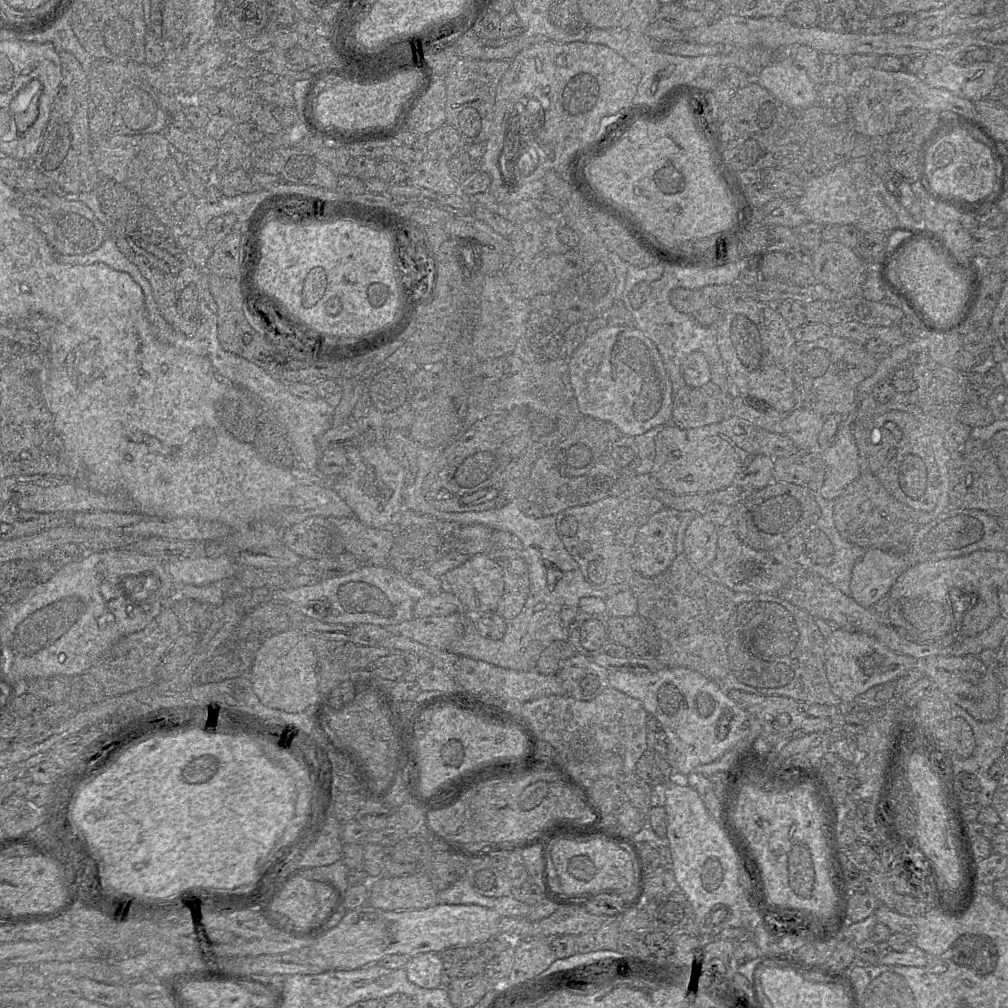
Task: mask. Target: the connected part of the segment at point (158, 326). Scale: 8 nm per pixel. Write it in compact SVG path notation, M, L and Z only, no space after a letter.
M107 237L99 248L88 254L56 255L56 259L59 263L69 265L86 266L95 263L104 263L116 271L129 274L141 287L145 298L147 318L152 326L154 334L161 342L169 343L184 352L207 358L221 379L232 385L241 386L247 389L249 392L260 398L273 411L281 426L285 428L292 444L295 453L295 466L292 474L295 476L297 482L329 483L329 481L331 481L330 478L325 478L318 471L318 460L320 457L318 439L325 431L332 427L334 409L341 400L339 383L338 390L332 395L326 398L306 400L293 395L288 389L287 384L289 383L271 376L263 368L247 359L226 351L220 345L218 340L217 304L210 293L208 283L205 285L205 291L203 292L200 308L201 322L197 331L189 337L181 332L176 332L160 314L148 280L144 278L137 266L131 263L119 251L115 240L112 237Z

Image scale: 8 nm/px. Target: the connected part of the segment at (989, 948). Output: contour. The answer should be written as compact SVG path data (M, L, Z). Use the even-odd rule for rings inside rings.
M965 933L952 945L949 957L965 967L972 967L980 975L990 974L997 964L997 948L986 935Z

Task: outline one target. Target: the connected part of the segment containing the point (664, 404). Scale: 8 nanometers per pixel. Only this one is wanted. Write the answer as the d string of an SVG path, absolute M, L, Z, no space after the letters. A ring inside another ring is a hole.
M607 325L586 340L568 358L569 378L582 416L610 422L622 435L639 436L671 422L673 387L655 344L636 327Z

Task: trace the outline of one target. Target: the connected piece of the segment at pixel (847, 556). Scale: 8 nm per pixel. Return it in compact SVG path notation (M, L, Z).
M818 493L815 494L815 499L821 509L821 516L815 527L823 531L833 544L834 557L829 565L808 564L808 569L850 596L852 570L865 549L846 541L838 532L833 516L835 501L827 500Z

